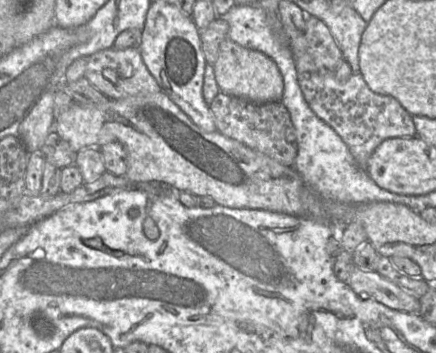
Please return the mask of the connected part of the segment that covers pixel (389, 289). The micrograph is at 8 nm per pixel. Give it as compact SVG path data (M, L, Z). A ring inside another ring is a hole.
M354 266L348 286L362 299L373 299L388 308L416 314L420 300L377 271L366 271Z

